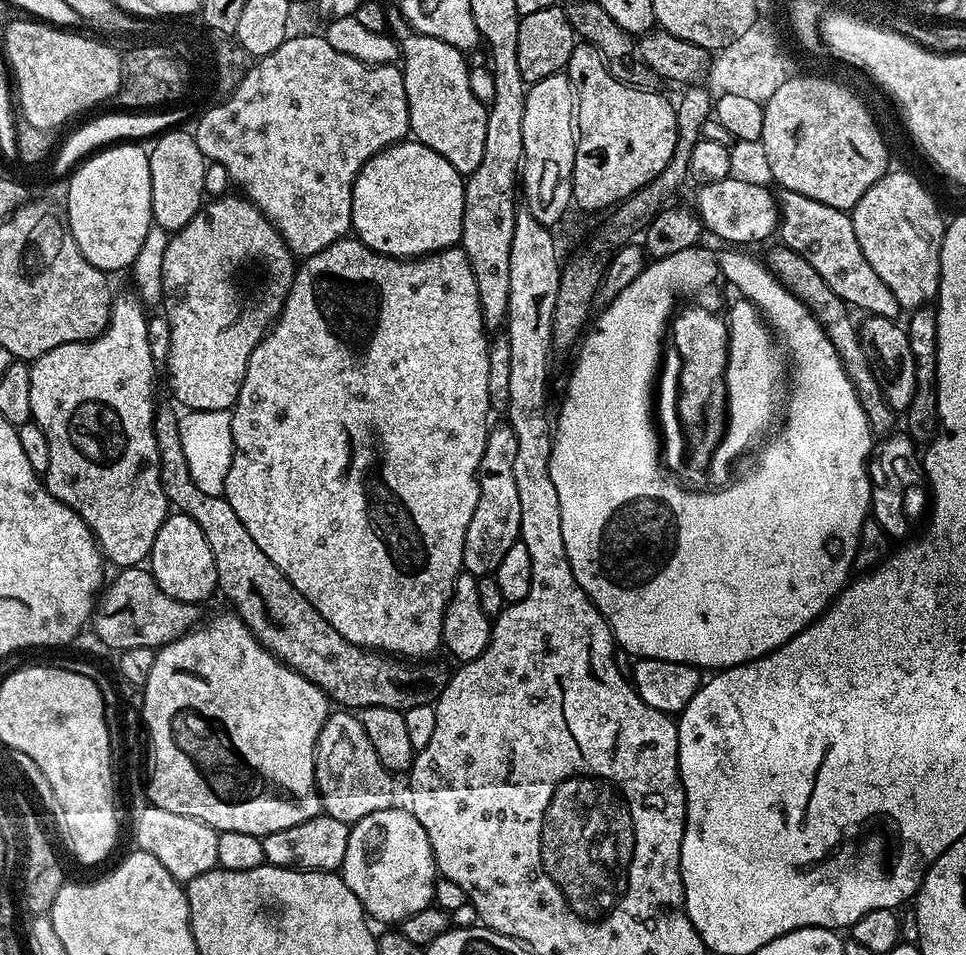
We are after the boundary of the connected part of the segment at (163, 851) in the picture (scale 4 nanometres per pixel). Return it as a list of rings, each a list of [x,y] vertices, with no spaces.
[[[148,804],[132,820],[132,836],[136,839],[135,847],[146,854],[154,854],[166,870],[175,880],[187,882],[198,878],[198,874],[206,874],[218,865],[218,838],[220,833],[215,828],[211,828],[206,822],[198,818],[186,818],[186,814],[174,814],[171,810],[158,810],[158,806]]]

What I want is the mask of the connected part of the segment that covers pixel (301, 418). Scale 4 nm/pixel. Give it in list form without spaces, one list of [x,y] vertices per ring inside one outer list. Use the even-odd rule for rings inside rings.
[[[345,238],[326,246],[326,250],[318,250],[318,254],[303,257],[302,263],[297,267],[296,276],[292,279],[292,285],[284,299],[284,309],[280,311],[279,318],[269,328],[268,333],[254,346],[250,354],[250,362],[246,366],[246,374],[242,382],[242,390],[238,394],[236,403],[232,405],[232,461],[230,470],[226,474],[223,496],[228,499],[230,506],[234,506],[234,514],[246,526],[250,538],[258,542],[262,554],[286,574],[286,578],[346,638],[346,642],[356,644],[359,648],[371,648],[374,652],[391,654],[397,658],[432,658],[436,651],[441,651],[444,635],[442,634],[442,622],[444,611],[452,597],[452,591],[456,580],[464,566],[464,543],[466,542],[466,526],[470,526],[470,518],[474,518],[474,506],[478,506],[478,494],[480,493],[480,482],[478,473],[482,462],[482,450],[486,450],[486,438],[490,431],[488,416],[490,417],[489,402],[487,394],[487,383],[489,381],[490,358],[488,357],[490,336],[484,326],[482,310],[478,302],[478,282],[474,282],[474,270],[470,270],[470,258],[464,253],[464,249],[443,248],[440,252],[430,252],[427,256],[418,256],[411,260],[396,260],[392,256],[383,256],[380,252],[370,250],[362,241],[355,238]]]

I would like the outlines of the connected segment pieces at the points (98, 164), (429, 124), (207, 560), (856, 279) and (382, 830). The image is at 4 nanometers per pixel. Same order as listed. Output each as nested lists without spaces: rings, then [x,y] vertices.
[[[120,142],[87,157],[71,173],[66,223],[78,250],[90,266],[106,274],[131,269],[146,234],[153,227],[150,206],[150,162],[136,142]]]
[[[396,6],[389,7],[388,28],[391,35],[395,37],[399,45],[399,59],[402,61],[402,71],[406,82],[406,98],[410,110],[410,132],[420,143],[430,146],[454,170],[467,174],[478,170],[478,162],[482,162],[482,150],[486,150],[486,118],[488,109],[485,101],[476,97],[472,89],[472,76],[468,73],[468,64],[464,61],[465,53],[456,49],[449,42],[439,41],[438,38],[428,37],[426,34],[418,33],[404,20]]]
[[[173,511],[162,522],[158,530],[158,538],[154,538],[150,571],[160,589],[178,602],[203,605],[204,600],[217,595],[216,567],[214,554],[210,554],[210,542],[206,542],[206,534],[202,534],[202,526],[198,526],[194,518],[181,512]]]
[[[786,191],[779,193],[778,207],[779,243],[792,248],[810,262],[838,298],[853,309],[861,308],[868,316],[896,320],[898,314],[901,315],[898,298],[890,294],[890,286],[886,286],[886,282],[882,282],[882,278],[874,274],[874,266],[866,262],[866,254],[862,254],[862,246],[858,246],[858,238],[854,235],[854,222],[845,209],[826,206],[822,202],[814,202],[814,198]]]
[[[407,807],[374,810],[374,814],[366,814],[366,818],[351,825],[348,833],[350,842],[346,844],[342,875],[346,886],[354,890],[358,902],[362,902],[365,913],[373,921],[381,920],[384,926],[396,926],[410,918],[410,914],[418,914],[418,910],[426,910],[433,903],[432,895],[438,873],[434,854],[430,850],[430,838],[426,838],[422,822],[418,822],[418,818],[414,818],[414,814]]]

